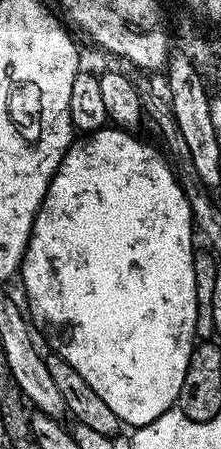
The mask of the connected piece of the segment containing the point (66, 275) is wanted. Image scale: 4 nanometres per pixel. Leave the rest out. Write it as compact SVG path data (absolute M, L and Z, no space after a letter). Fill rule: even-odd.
M107 124L102 129L93 131L89 137L82 136L71 141L34 217L34 227L20 271L22 286L26 289L25 305L28 307L29 321L46 333L46 338L50 341L49 349L60 351L62 358L68 360L68 364L72 364L72 368L76 368L76 372L80 372L84 380L88 380L88 388L92 388L92 392L96 392L96 396L100 396L100 400L104 400L104 404L108 404L108 408L116 412L119 423L126 425L127 422L130 428L152 424L152 420L159 418L177 403L180 384L184 384L184 372L188 372L190 353L196 345L194 329L198 326L198 274L194 271L196 227L193 212L185 198L184 188L178 183L175 167L168 161L167 155L161 149L158 151L152 143L137 138L138 136L137 133ZM62 326L70 326L70 335L63 346Z

